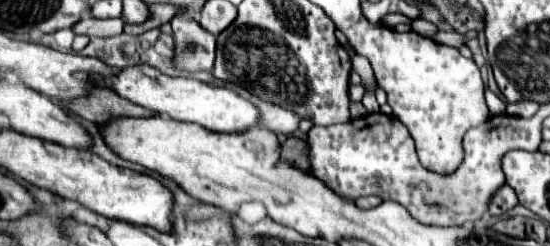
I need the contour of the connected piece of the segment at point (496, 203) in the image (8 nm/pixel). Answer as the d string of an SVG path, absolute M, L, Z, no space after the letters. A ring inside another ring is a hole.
M504 184L504 186L500 186L500 188L492 194L490 204L488 204L488 212L490 212L492 216L502 216L504 212L508 212L508 208L512 208L512 206L516 206L516 204L518 204L516 194L512 192L512 188L510 188L508 184Z

